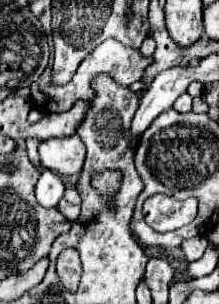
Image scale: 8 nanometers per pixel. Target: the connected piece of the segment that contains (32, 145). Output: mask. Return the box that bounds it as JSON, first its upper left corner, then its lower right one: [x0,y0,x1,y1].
[24,139,40,169]

